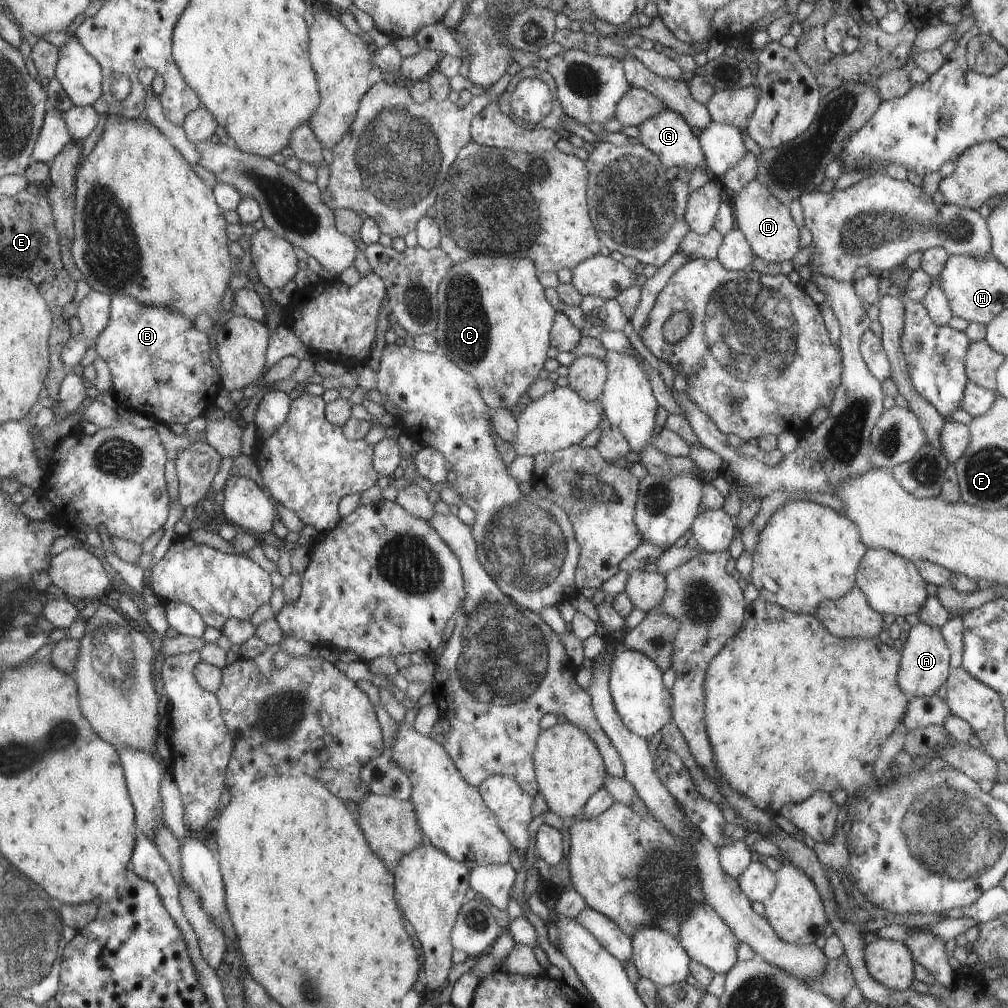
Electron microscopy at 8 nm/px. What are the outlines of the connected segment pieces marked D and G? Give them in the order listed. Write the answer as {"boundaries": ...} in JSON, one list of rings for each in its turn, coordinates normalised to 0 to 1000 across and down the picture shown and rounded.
{"boundaries":[[[[749,176],[729,191],[727,213],[729,222],[737,230],[746,252],[754,255],[757,260],[775,263],[776,260],[785,258],[794,247],[792,228],[783,212],[782,204],[767,196],[765,190],[751,181]]],[[[662,107],[654,109],[646,117],[642,117],[642,120],[632,123],[632,129],[631,137],[634,143],[652,154],[658,166],[672,165],[682,169],[682,172],[691,167],[698,168],[699,155],[696,153],[695,143],[692,142],[692,137],[686,132],[686,126],[681,119],[670,110]]]]}

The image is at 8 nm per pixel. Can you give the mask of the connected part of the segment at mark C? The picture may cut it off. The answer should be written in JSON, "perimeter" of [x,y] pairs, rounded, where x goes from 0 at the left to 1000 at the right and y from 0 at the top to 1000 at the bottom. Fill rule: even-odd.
{"perimeter":[[[467,252],[458,260],[449,261],[434,286],[435,315],[429,330],[434,348],[470,373],[474,388],[487,408],[493,405],[511,407],[543,355],[545,327],[552,309],[539,294],[532,267],[525,256]]]}

